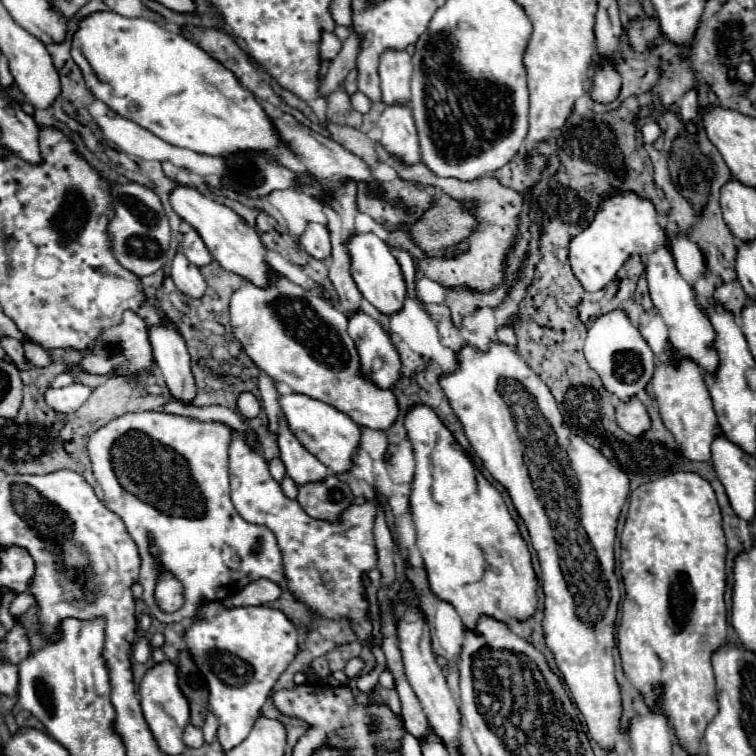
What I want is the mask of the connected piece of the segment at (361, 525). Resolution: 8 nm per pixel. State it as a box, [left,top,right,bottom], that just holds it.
[229,430,377,640]

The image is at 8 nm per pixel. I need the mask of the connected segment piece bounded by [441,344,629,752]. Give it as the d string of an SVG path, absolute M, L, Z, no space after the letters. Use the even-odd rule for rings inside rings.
M491 344L487 354L479 354L471 350L471 346L465 346L459 352L459 368L453 374L443 376L441 386L453 412L461 420L473 450L483 460L489 474L507 488L519 516L527 524L531 544L539 554L543 570L545 642L587 722L591 738L603 750L611 752L617 740L625 740L621 730L623 706L613 674L615 666L611 652L615 646L613 634L621 598L619 580L615 576L613 544L617 520L629 496L629 478L597 448L571 432L571 428L561 420L561 410L555 404L555 398L547 398L547 394L551 394L547 384L523 362L523 358L519 358L513 348L505 344Z

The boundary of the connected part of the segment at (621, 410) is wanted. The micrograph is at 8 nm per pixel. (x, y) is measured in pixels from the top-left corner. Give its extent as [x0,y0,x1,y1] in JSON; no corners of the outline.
[617,398,651,436]

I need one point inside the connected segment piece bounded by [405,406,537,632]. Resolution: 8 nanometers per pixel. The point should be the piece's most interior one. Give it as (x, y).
(476, 559)

